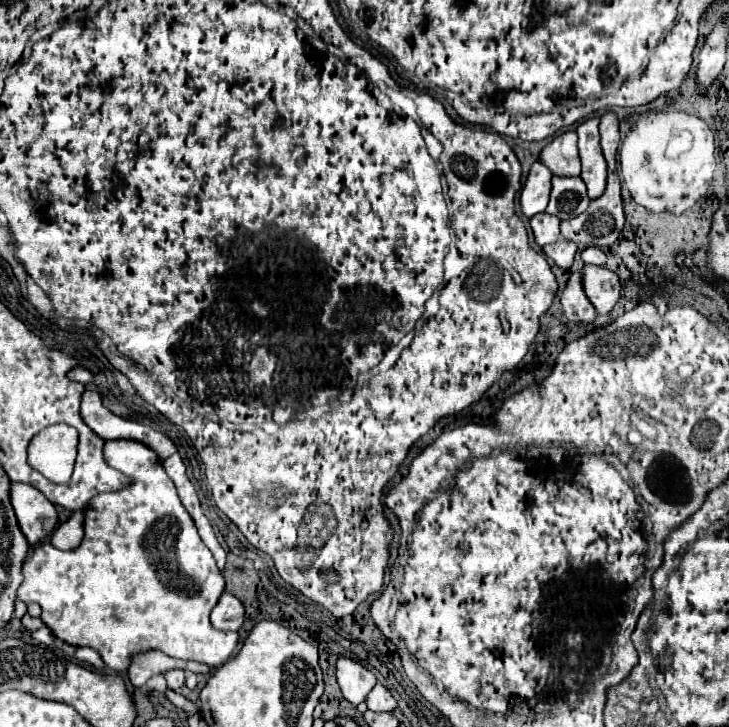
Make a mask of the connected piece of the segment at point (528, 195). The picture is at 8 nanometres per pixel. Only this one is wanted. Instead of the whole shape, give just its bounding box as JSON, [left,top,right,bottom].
[520,161,552,219]

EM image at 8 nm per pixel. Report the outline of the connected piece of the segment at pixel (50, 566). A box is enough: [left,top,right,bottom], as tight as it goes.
[18,439,238,673]

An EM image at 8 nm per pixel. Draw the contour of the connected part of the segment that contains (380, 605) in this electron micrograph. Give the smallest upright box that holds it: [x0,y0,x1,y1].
[370,591,396,637]

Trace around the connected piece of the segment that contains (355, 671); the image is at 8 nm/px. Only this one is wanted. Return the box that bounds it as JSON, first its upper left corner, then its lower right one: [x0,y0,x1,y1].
[336,657,376,711]

